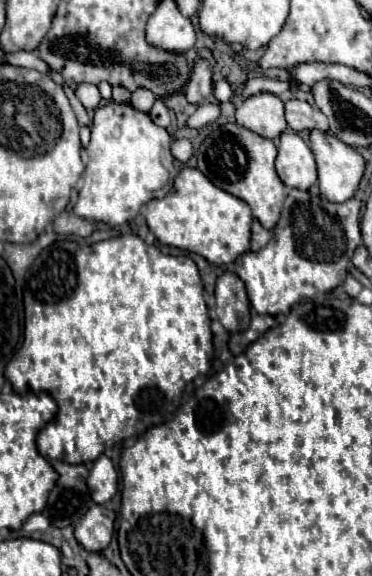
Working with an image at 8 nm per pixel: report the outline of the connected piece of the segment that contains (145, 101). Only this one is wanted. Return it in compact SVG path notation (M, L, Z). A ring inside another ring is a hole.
M136 89L132 93L132 97L130 97L130 107L134 107L136 111L142 111L142 113L148 113L152 109L154 101L156 101L156 97L154 97L152 91L148 91L148 89Z

